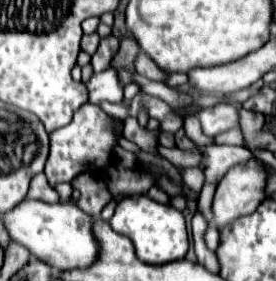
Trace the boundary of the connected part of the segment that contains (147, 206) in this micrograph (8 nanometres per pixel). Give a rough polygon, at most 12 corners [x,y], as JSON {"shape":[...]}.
{"shape":[[147,195],[125,197],[111,229],[149,265],[183,259],[185,217]]}

